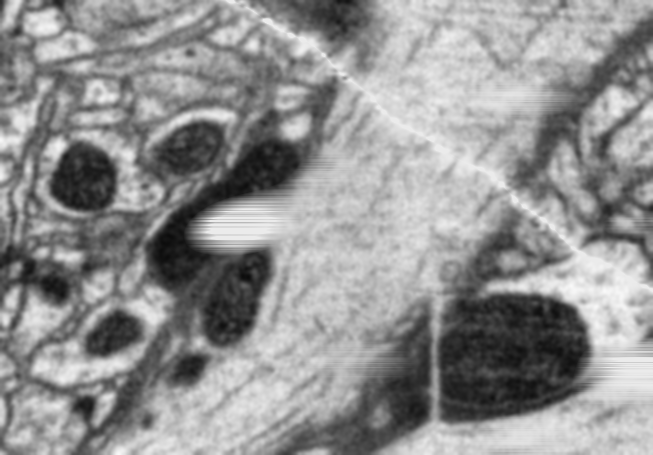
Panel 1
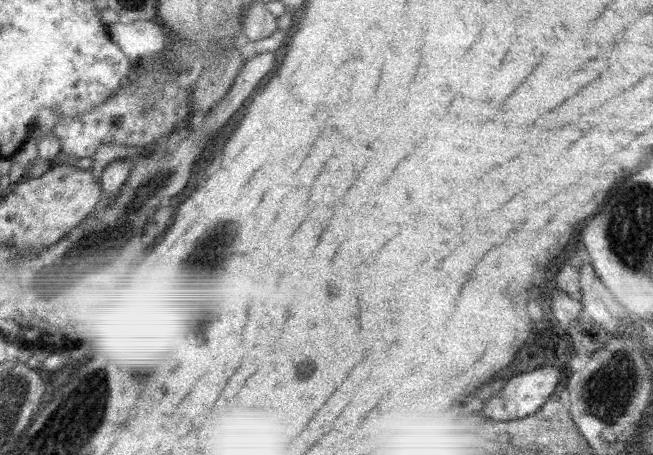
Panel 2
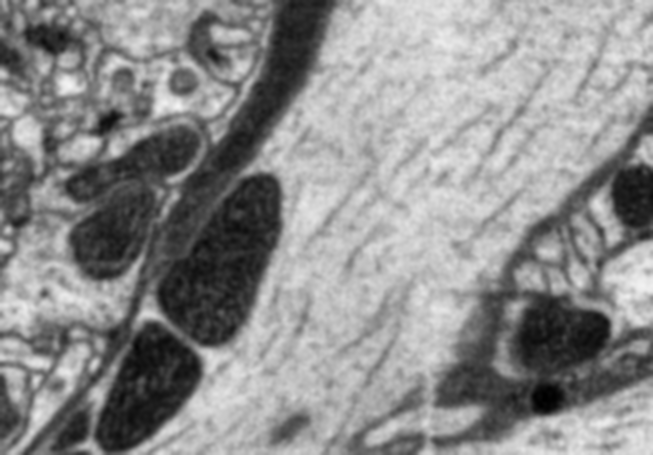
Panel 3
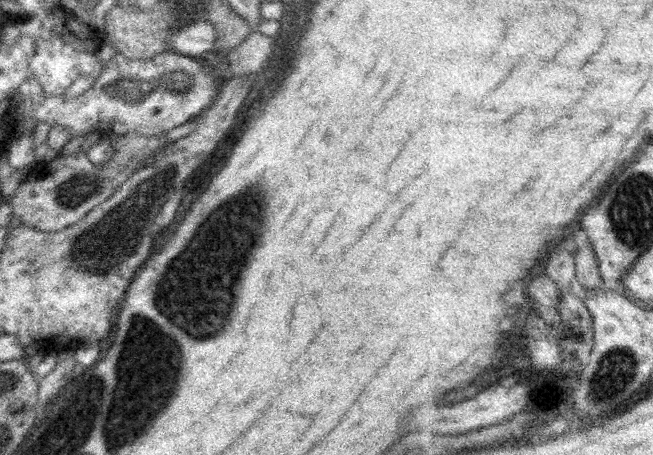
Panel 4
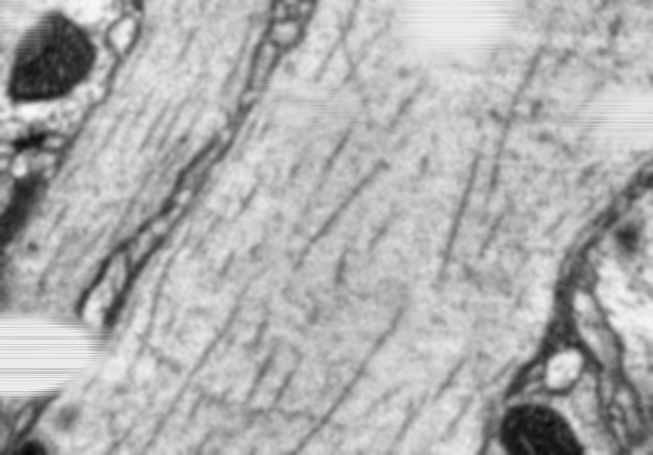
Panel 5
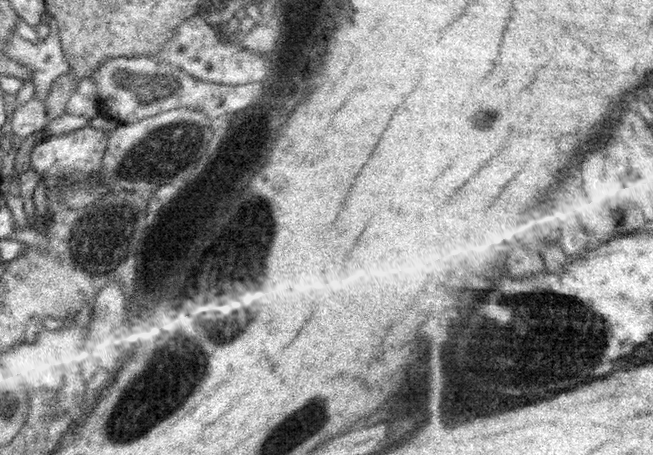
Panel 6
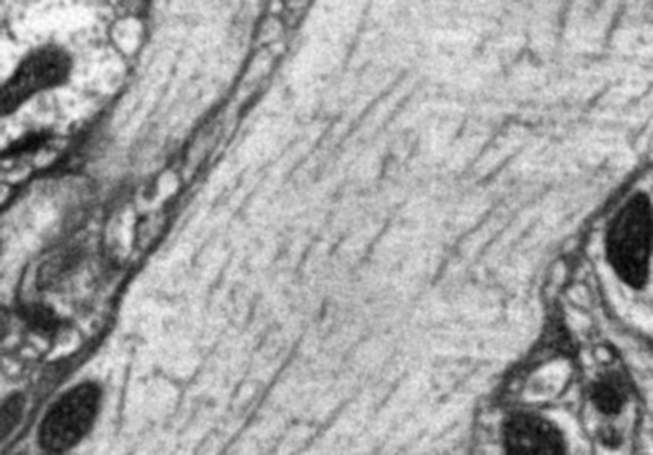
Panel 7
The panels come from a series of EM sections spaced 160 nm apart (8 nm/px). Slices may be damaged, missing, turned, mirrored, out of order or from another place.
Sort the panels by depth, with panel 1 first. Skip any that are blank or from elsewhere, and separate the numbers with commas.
1, 6, 3, 4, 2, 7, 5

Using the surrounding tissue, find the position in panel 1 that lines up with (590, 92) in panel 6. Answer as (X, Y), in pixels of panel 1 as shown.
(590, 86)

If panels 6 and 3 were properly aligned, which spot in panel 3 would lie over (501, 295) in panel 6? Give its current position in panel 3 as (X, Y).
(495, 298)

